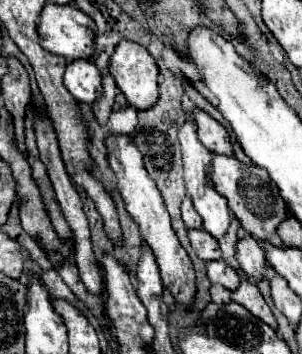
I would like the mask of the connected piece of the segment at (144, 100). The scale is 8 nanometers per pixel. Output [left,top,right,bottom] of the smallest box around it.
[109,42,159,110]

